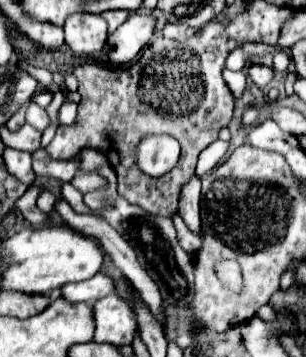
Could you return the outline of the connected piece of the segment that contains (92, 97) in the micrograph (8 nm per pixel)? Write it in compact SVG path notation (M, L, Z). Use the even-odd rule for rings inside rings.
M208 24L206 28L200 30L200 36L196 34L196 36L192 36L192 38L184 40L184 42L172 42L172 40L166 40L166 38L158 38L158 40L154 40L152 46L146 48L146 52L140 56L140 60L132 62L128 68L124 68L124 66L80 64L80 66L74 70L74 76L78 78L78 92L80 92L80 96L82 96L80 102L78 102L78 120L76 120L74 126L58 126L54 140L46 146L46 152L48 152L54 160L74 160L74 158L78 156L78 152L80 152L84 146L94 146L94 148L102 150L102 152L106 154L108 162L112 164L112 168L114 168L116 174L118 174L118 192L120 192L130 204L138 204L140 208L144 208L144 210L146 210L148 214L152 214L152 216L174 218L174 216L178 214L180 192L182 192L184 184L188 184L188 182L194 178L194 168L196 168L198 154L200 154L206 146L210 146L214 140L218 140L218 132L220 132L220 128L228 126L228 122L230 122L230 118L232 118L232 92L230 92L230 88L226 86L226 82L222 80L222 66L224 66L224 64L222 64L222 58L220 58L220 28L226 28L226 24ZM180 100L198 100L198 104L194 104L192 108L184 108L184 110L180 110ZM148 134L170 134L170 136L174 136L176 140L180 140L180 146L182 146L182 154L180 154L180 160L178 160L176 168L170 170L170 172L166 172L166 174L160 176L160 178L146 176L144 172L140 172L140 170L134 168L134 150L138 148L138 142L140 142L144 136L148 136Z

